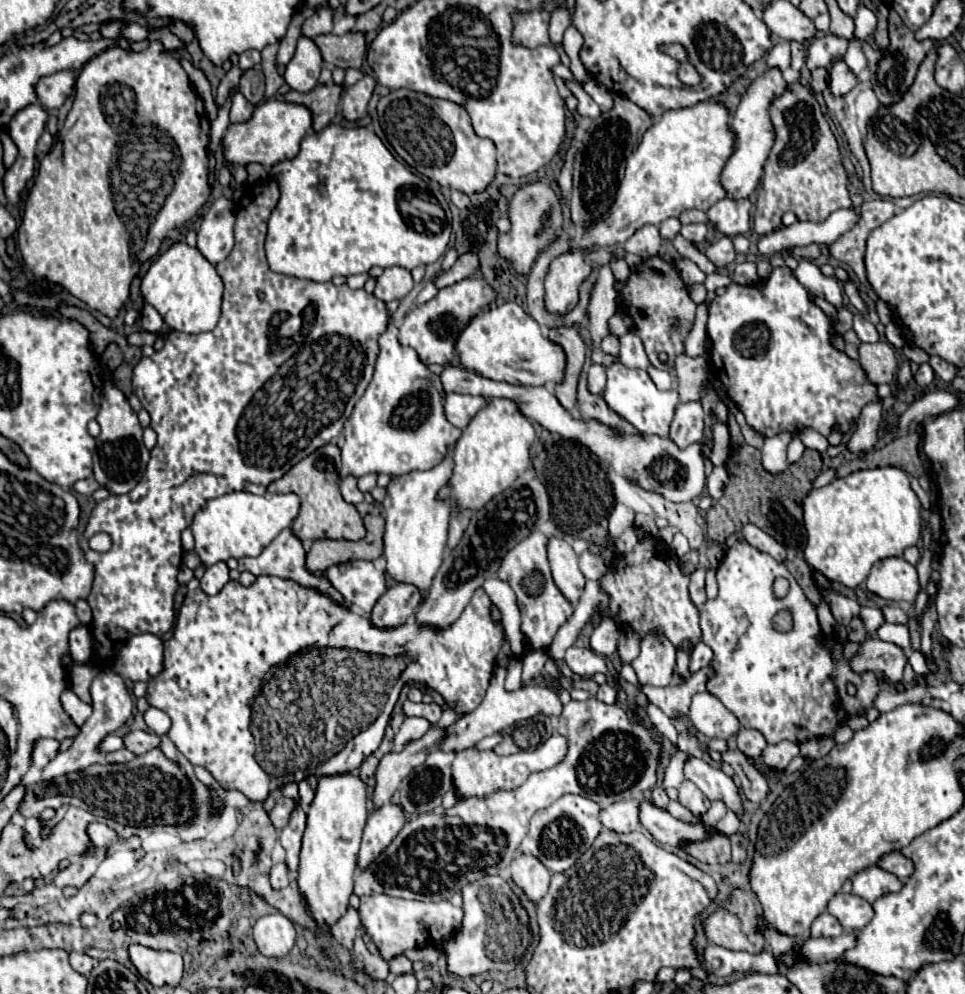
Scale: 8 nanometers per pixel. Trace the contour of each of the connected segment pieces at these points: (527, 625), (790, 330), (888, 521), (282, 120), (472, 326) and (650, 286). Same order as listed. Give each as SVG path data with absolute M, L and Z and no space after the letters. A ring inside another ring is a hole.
M538 531L530 533L526 539L522 539L516 547L512 547L506 553L498 569L498 579L506 581L518 599L518 609L522 613L520 629L534 651L546 651L552 645L558 629L574 613L572 603L562 595L562 591L556 587L550 575L550 567L546 559L546 543L548 539L542 533Z
M778 267L772 271L772 275L762 281L762 283L756 283L756 285L728 285L726 287L726 293L716 297L712 301L712 307L708 311L708 337L712 341L712 347L710 347L710 357L712 357L712 365L718 369L718 377L720 381L724 383L730 399L736 403L736 407L746 415L746 423L758 431L762 437L774 437L774 435L780 435L784 431L790 431L790 433L798 433L802 429L814 429L818 431L820 435L828 437L832 433L834 427L840 427L842 433L848 433L854 419L860 415L862 407L866 403L872 403L872 401L878 401L878 389L876 385L872 385L868 379L866 379L866 371L862 369L860 361L856 359L850 359L844 351L838 351L834 345L832 345L832 323L830 319L826 317L826 313L814 305L810 299L808 299L808 291L796 281L796 277L792 275L792 271L788 267Z
M898 467L864 469L842 479L834 479L826 487L810 491L804 499L804 525L808 533L808 545L804 551L806 561L830 581L838 581L854 589L868 577L876 561L886 557L902 557L908 547L918 545L922 539L920 509L920 501L910 487L908 475Z
M262 101L256 105L252 117L244 123L230 123L222 139L222 157L230 165L260 163L272 167L280 161L294 159L300 151L300 143L312 129L312 115L306 107L284 101Z
M502 303L500 307L490 307L488 311L474 315L458 333L454 349L464 369L492 381L506 381L512 385L544 385L546 381L558 383L564 377L564 353L560 351L560 345L544 339L538 323L516 303Z
M650 257L630 273L630 279L626 283L616 281L616 289L620 293L620 299L624 301L622 311L632 317L632 329L640 335L650 363L658 369L672 371L676 355L684 353L684 337L692 329L696 313L696 305L692 303L688 287L682 283L676 267L660 257ZM660 353L668 355L666 363L658 359Z

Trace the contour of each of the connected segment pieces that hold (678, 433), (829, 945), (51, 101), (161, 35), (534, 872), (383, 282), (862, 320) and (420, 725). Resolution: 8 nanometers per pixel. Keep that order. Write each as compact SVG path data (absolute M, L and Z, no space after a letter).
M680 403L670 425L670 439L680 447L688 447L704 439L706 413L700 403Z
M842 933L838 937L828 939L808 939L800 943L800 955L808 961L822 963L828 959L838 959L844 955L844 951L856 947L856 935L854 933Z
M58 71L54 75L40 79L40 83L36 85L36 95L44 109L58 109L70 97L74 85L76 85L74 71Z
M167 27L160 30L151 30L147 38L149 41L160 41L167 50L181 50L184 48L182 41L171 33Z
M518 855L512 861L512 879L532 903L538 903L550 885L552 873L532 855Z
M388 267L376 281L374 295L386 303L392 299L404 299L414 287L410 271L404 267Z
M862 315L854 317L854 331L860 337L860 341L864 341L864 343L876 343L876 341L880 341L880 335L878 335L876 327L866 317L862 317Z
M412 717L412 719L404 719L404 723L400 725L400 731L394 737L394 751L402 751L410 741L420 739L432 725L426 719L420 717Z

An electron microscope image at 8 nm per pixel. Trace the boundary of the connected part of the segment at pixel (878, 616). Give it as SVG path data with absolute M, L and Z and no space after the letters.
M862 607L859 618L872 638L876 638L876 631L885 623L881 609L876 607Z

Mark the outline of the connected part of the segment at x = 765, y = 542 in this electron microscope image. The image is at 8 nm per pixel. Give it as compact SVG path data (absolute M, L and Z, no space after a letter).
M746 523L746 525L742 525L740 533L742 533L742 539L748 541L752 547L756 547L756 549L772 555L776 561L784 563L786 549L784 549L776 539L772 539L768 533L764 533L760 527L756 527L756 525L752 525L752 523Z

